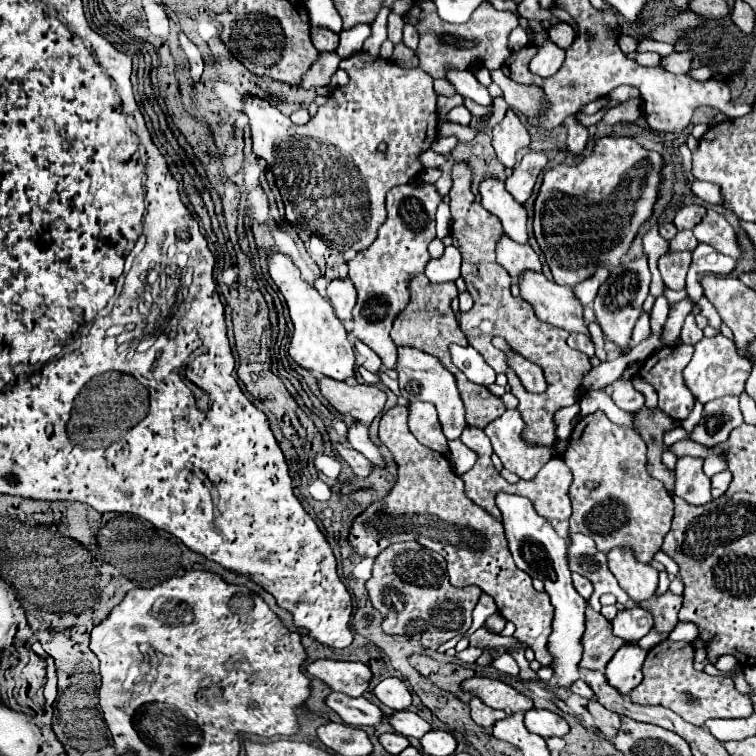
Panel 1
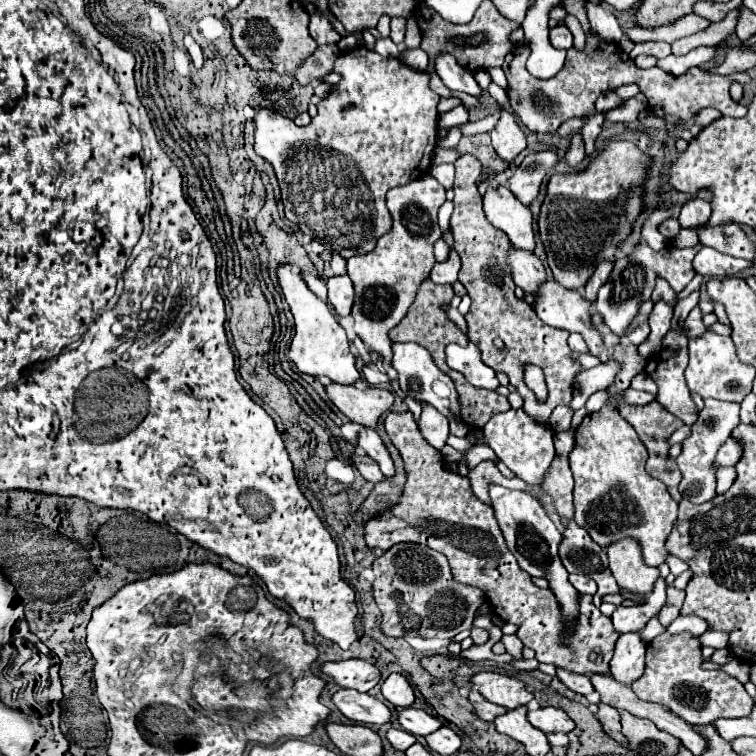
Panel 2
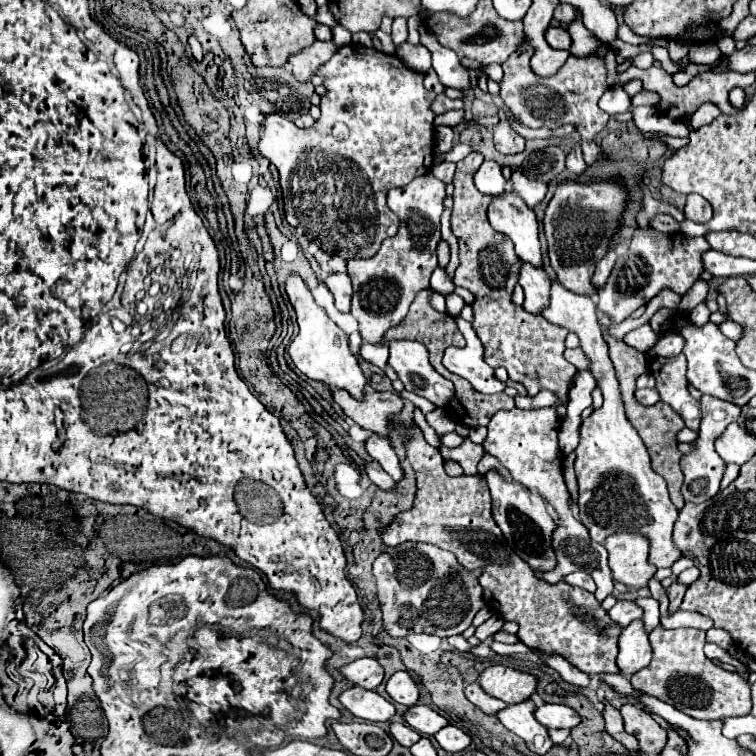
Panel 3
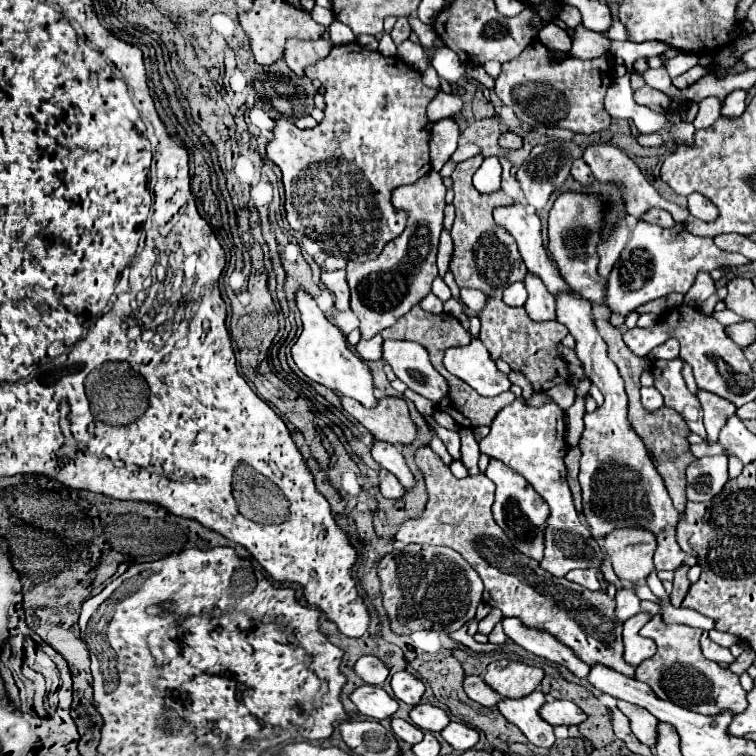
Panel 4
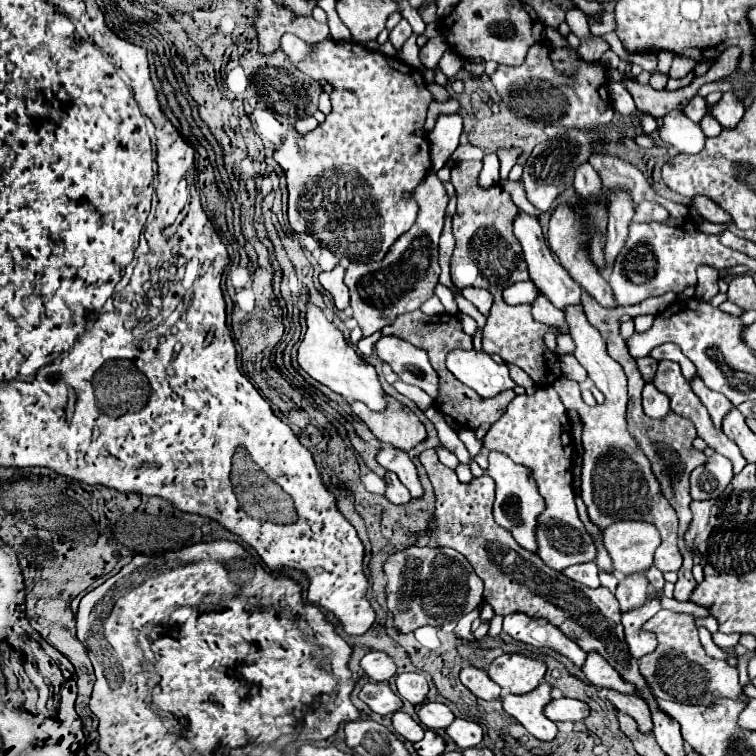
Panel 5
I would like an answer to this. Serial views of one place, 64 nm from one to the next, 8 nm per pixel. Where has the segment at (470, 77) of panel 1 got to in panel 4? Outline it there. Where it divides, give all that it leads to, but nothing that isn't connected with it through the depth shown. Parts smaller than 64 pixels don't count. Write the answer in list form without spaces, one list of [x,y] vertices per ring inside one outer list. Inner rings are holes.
[[[408,16],[408,22],[412,26],[412,32],[420,38],[420,44],[426,48],[432,48],[434,38],[436,38],[436,32],[432,30],[432,26],[420,22],[420,18],[416,18],[416,16]],[[446,46],[444,48],[438,48],[434,52],[432,66],[438,72],[438,76],[444,78],[444,80],[448,80],[450,84],[456,84],[458,78],[466,72],[466,68],[460,62],[460,58],[456,58],[456,54],[452,54],[452,50],[448,50]]]

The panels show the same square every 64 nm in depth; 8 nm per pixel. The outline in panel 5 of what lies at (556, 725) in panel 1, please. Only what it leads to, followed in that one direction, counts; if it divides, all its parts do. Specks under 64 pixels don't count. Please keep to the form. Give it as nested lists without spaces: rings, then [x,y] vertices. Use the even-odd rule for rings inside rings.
[[[556,698],[546,706],[546,716],[554,722],[564,722],[564,720],[584,720],[590,714],[590,708],[586,702],[576,700],[576,698]]]

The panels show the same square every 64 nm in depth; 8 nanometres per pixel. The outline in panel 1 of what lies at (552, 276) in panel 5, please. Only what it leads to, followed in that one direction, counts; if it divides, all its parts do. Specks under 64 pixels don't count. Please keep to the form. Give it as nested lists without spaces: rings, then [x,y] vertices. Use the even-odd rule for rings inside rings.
[[[496,178],[484,180],[480,184],[480,196],[482,206],[502,222],[504,234],[518,244],[526,244],[528,242],[526,208],[512,198],[512,194],[504,188],[504,182]]]

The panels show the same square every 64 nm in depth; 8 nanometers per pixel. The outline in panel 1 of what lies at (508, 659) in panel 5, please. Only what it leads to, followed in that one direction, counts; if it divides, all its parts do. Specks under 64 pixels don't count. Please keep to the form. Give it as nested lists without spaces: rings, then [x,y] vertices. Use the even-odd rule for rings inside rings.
[[[474,676],[464,680],[462,690],[476,694],[486,706],[510,710],[510,712],[526,712],[532,708],[532,700],[524,694],[520,694],[514,686],[502,682],[500,678],[486,678],[486,676]]]

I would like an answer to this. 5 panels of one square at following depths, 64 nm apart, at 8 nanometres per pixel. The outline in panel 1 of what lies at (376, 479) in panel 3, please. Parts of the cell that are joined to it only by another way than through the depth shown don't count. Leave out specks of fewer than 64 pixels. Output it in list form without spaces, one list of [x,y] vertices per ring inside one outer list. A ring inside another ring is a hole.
[[[340,444],[340,446],[334,446],[336,448],[336,452],[338,452],[338,456],[354,470],[354,474],[356,476],[360,476],[360,478],[366,478],[366,476],[370,476],[372,474],[372,470],[374,470],[374,464],[372,462],[368,462],[368,458],[364,458],[358,450],[352,450],[352,448],[348,448],[346,444]]]

